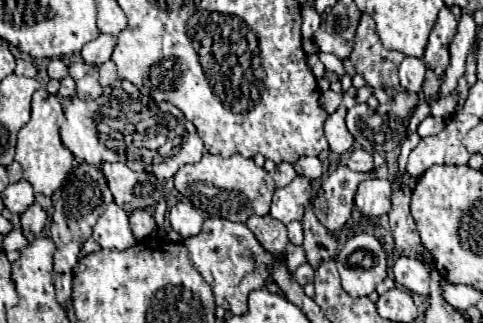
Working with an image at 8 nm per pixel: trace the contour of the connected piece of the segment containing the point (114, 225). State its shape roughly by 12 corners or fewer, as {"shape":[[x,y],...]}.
{"shape":[[114,202],[98,218],[92,238],[102,248],[136,244],[128,214]]}

